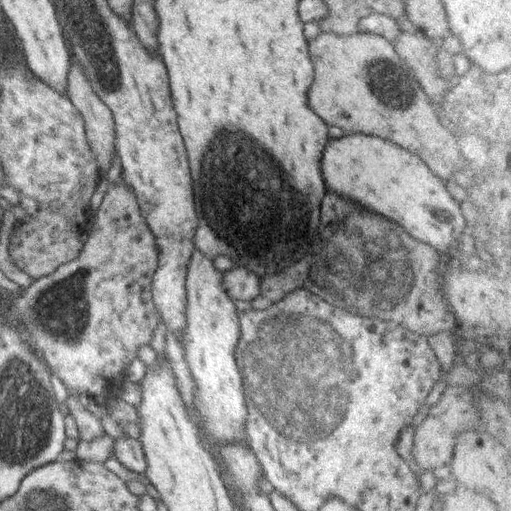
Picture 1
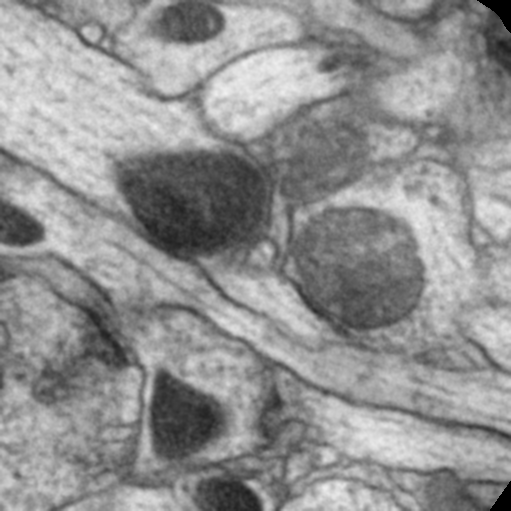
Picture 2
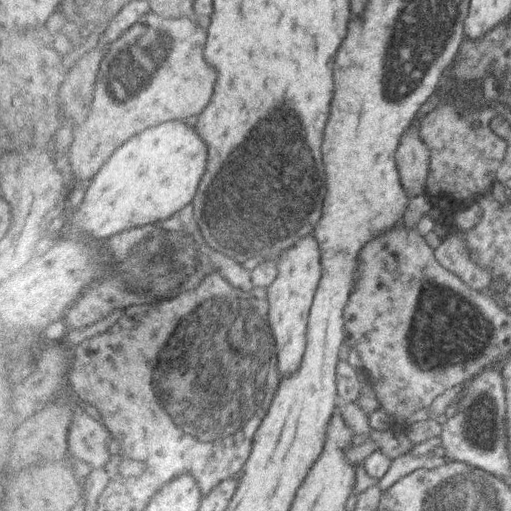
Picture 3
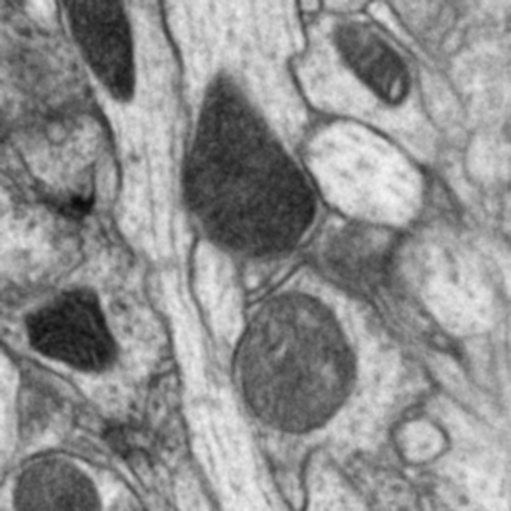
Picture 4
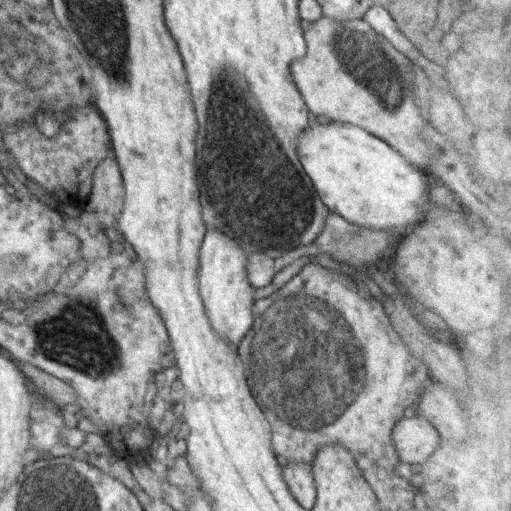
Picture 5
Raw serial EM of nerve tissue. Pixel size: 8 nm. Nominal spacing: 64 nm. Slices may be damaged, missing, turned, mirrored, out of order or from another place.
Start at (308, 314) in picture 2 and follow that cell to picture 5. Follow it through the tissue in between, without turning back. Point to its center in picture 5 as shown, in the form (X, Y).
(224, 286)

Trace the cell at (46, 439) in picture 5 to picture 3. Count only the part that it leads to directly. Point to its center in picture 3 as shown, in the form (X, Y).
(478, 435)

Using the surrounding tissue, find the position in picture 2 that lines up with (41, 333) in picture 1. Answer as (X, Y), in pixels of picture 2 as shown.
(186, 448)

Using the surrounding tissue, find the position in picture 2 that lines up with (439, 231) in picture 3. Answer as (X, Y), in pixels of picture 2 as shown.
(121, 357)

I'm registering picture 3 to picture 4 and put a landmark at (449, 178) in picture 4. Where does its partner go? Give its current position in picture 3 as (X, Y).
(65, 190)

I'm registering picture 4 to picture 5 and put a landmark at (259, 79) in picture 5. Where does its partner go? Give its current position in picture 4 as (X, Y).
(257, 76)

